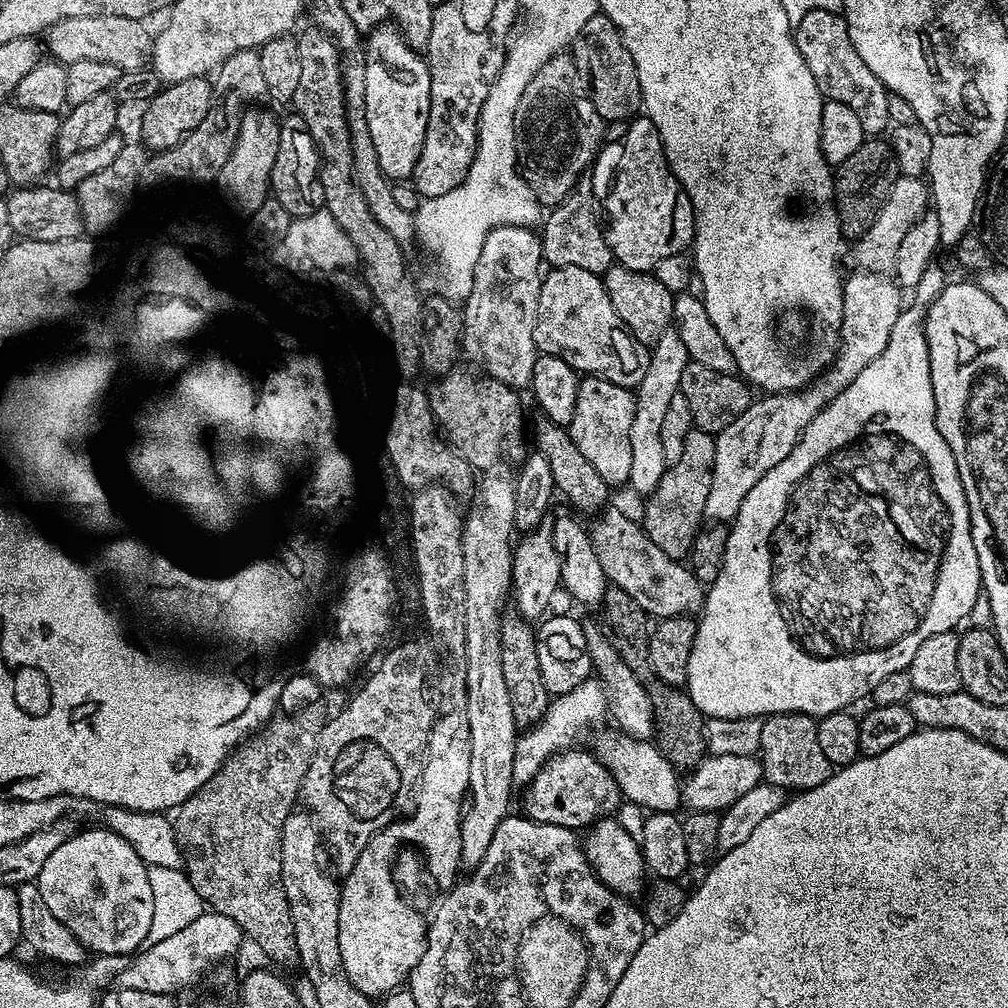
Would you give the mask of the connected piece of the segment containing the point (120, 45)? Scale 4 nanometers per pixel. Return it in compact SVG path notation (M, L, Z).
M82 14L81 16L71 16L62 18L54 22L46 29L48 36L48 48L51 59L59 60L61 64L67 66L78 62L79 60L93 60L94 62L106 62L112 64L118 70L136 70L141 67L140 64L149 59L152 55L153 33L148 33L147 23L144 20L135 20L134 18L122 18L118 14Z

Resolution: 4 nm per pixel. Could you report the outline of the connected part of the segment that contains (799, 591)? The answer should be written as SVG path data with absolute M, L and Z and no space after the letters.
M933 266L922 274L914 290L916 304L901 307L898 322L890 330L890 342L886 350L846 386L806 426L800 441L767 472L746 494L735 520L728 528L726 554L718 578L707 589L703 612L724 612L724 684L732 684L732 718L750 718L748 708L776 708L766 710L766 718L783 712L801 712L813 718L851 709L855 700L871 697L874 686L889 674L907 669L909 662L918 654L918 646L934 634L953 631L952 624L964 624L974 602L982 595L978 550L974 550L974 538L970 526L970 510L960 491L960 475L946 446L946 438L936 425L934 390L930 382L930 354L924 334L924 315L938 298L946 283L944 272Z

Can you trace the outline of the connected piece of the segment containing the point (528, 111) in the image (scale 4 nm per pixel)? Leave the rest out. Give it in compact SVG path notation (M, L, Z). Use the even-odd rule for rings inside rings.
M571 55L552 56L526 86L514 114L516 162L520 176L544 206L563 203L592 164L604 140L606 121L594 110Z

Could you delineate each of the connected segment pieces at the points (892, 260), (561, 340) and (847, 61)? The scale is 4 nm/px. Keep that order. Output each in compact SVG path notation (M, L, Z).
M897 175L890 194L878 210L878 218L866 234L855 241L852 256L856 259L855 267L866 272L888 274L896 267L898 246L902 246L902 238L910 234L910 230L930 210L930 188L921 177Z
M578 266L552 268L540 281L538 294L538 322L536 323L536 346L545 356L562 358L577 374L600 376L603 380L614 382L623 388L636 389L648 370L650 352L643 344L637 344L635 338L624 327L610 294L606 294L603 279L590 270Z
M812 10L800 24L795 25L794 35L798 50L802 58L806 58L806 66L810 66L810 74L814 74L814 82L818 82L818 90L825 101L833 100L851 110L857 116L858 126L865 137L883 137L890 128L890 93L882 81L874 78L870 66L862 62L858 50L854 50L843 15L830 10Z

